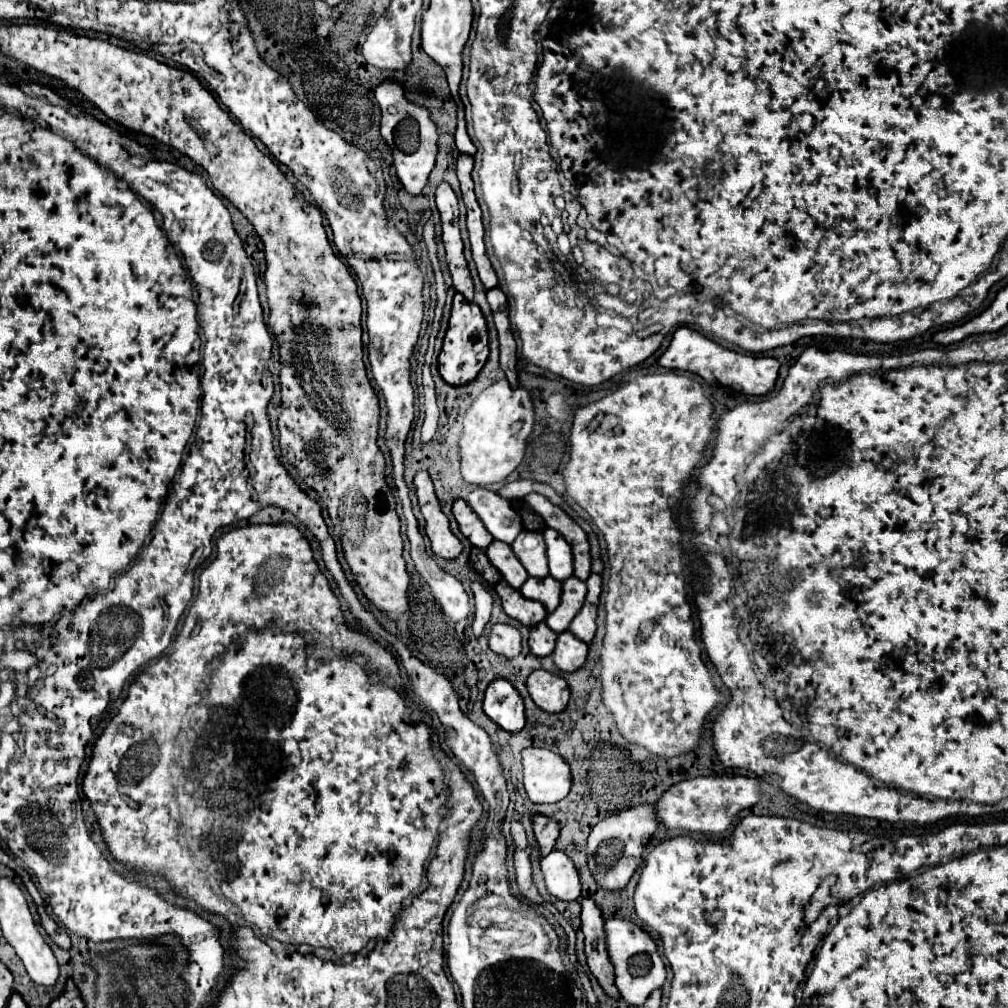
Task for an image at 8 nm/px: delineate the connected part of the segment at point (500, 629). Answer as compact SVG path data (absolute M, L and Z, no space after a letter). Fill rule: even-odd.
M496 623L490 629L490 637L488 637L488 647L496 653L496 655L504 655L504 657L516 657L522 649L522 637L518 633L518 629L510 627L510 625L502 625Z

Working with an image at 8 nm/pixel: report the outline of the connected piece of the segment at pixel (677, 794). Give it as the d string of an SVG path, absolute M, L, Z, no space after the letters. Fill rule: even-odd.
M720 775L720 777L696 777L688 781L680 781L672 785L656 803L658 811L658 821L664 823L668 829L686 829L692 833L702 833L702 835L724 835L726 829L732 829L734 819L738 817L740 811L754 807L762 797L760 785L752 777L742 777L742 775Z

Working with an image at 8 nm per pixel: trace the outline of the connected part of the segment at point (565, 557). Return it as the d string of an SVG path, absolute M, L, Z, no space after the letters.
M546 529L542 535L544 535L546 547L548 547L548 569L550 569L550 575L554 579L558 579L558 581L566 581L568 577L572 577L572 571L574 571L570 545L554 529Z

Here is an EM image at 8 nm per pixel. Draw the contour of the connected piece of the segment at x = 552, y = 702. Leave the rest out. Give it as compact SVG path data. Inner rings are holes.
M540 669L534 671L528 681L526 681L528 693L534 699L534 703L544 709L546 713L560 713L564 711L568 699L570 699L570 689L564 679Z

